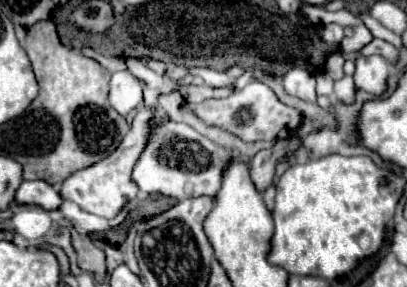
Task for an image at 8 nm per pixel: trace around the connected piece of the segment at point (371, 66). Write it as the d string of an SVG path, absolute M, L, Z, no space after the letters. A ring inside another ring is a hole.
M360 56L356 60L354 82L358 90L380 96L386 90L388 62L382 56Z

